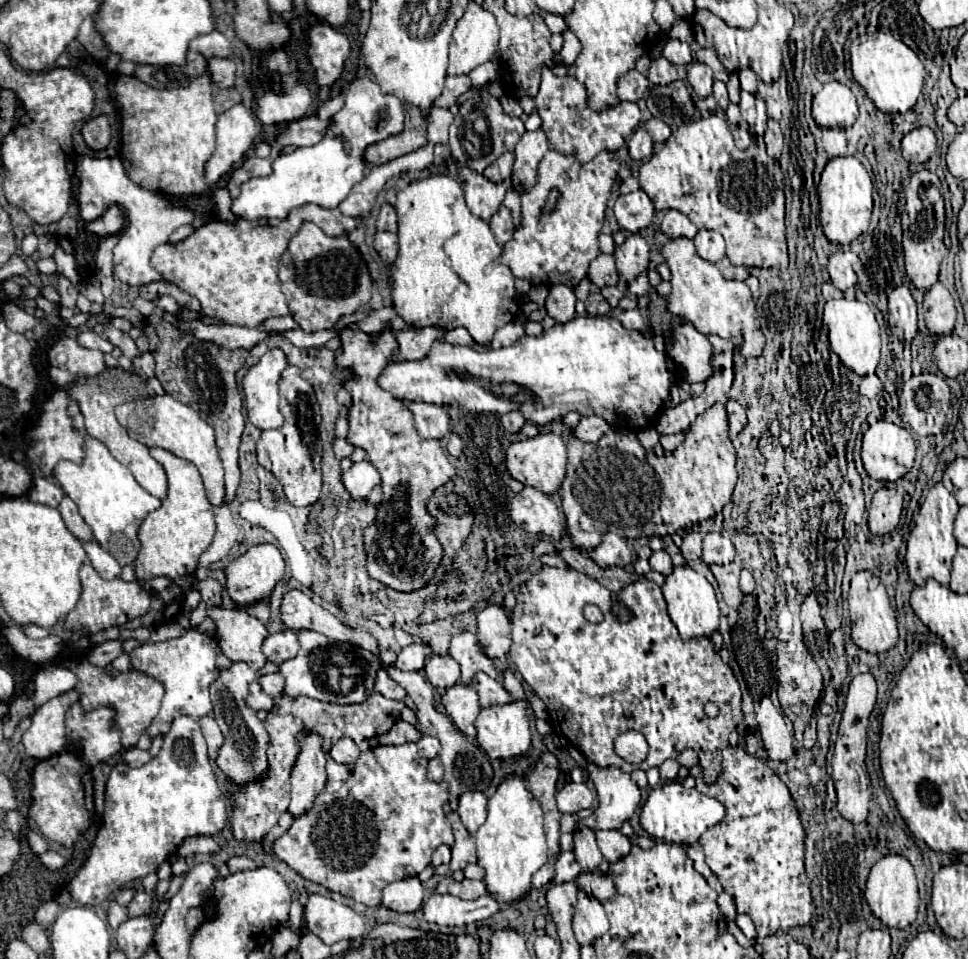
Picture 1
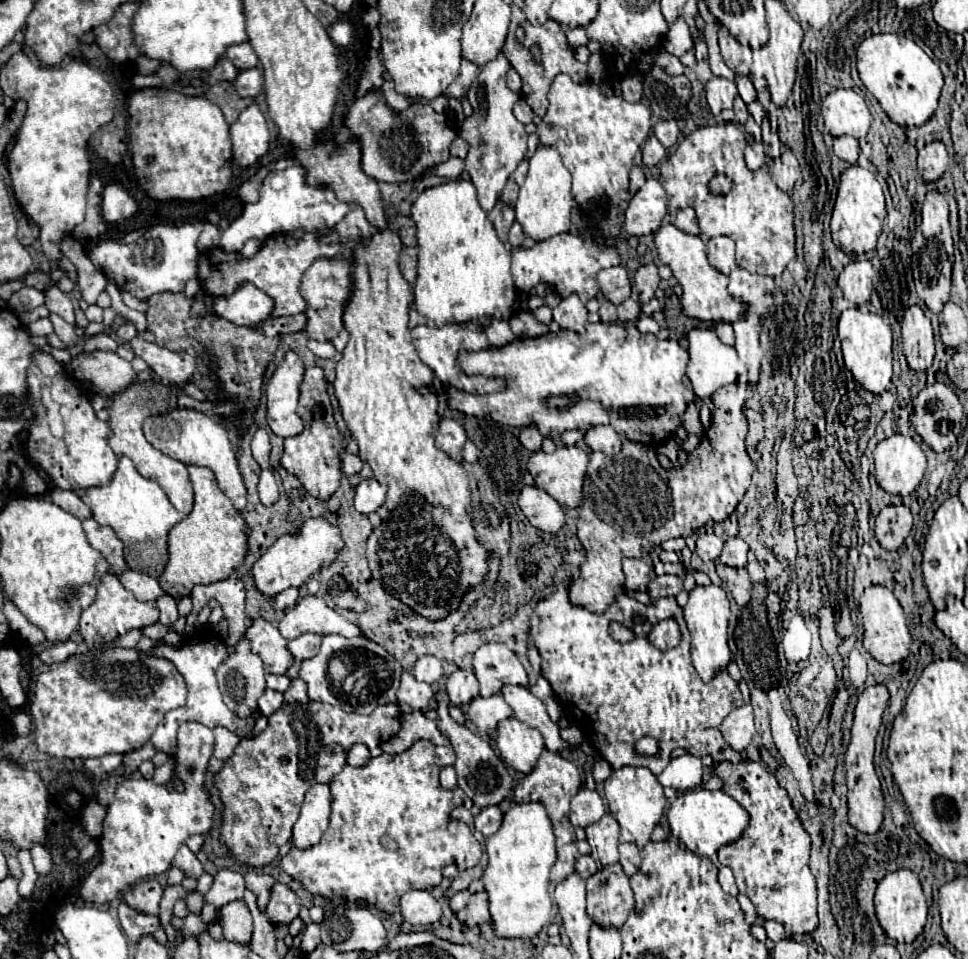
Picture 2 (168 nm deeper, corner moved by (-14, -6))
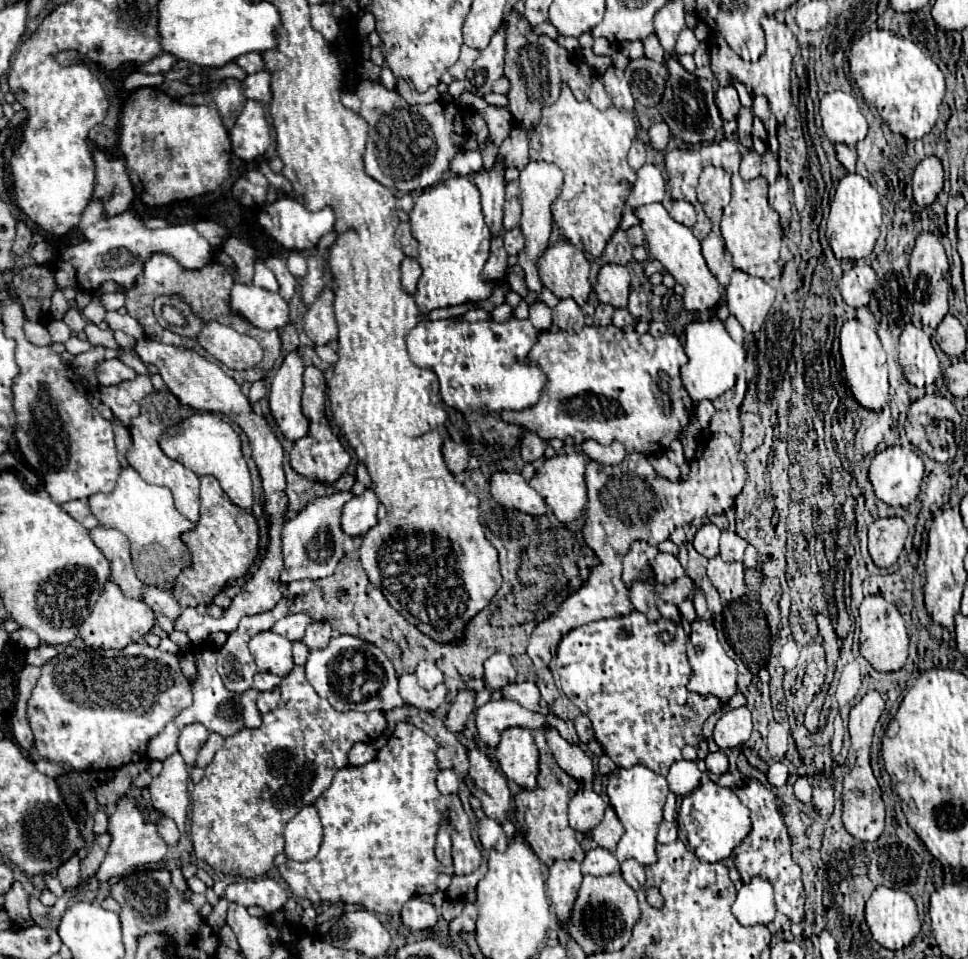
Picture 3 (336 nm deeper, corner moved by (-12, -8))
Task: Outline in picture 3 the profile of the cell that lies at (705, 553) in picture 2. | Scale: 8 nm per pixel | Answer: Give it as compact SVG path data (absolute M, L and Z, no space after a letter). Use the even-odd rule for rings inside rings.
M708 523L708 525L704 525L704 527L698 529L698 533L694 535L692 545L694 545L694 549L700 555L704 555L704 557L710 559L710 557L718 555L718 539L720 539L720 529L716 525Z

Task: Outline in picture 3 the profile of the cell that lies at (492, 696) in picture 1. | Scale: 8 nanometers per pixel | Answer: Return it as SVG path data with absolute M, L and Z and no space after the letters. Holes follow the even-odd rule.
M546 725L546 741L548 741L550 751L554 753L558 767L564 773L574 777L578 783L592 783L594 781L594 777L596 777L594 763L578 745L572 745L566 739L562 739L560 733L548 725Z

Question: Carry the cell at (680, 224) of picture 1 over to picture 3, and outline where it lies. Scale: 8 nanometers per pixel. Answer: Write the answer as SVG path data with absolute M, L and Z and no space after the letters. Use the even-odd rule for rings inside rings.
M674 201L670 215L672 215L672 219L676 219L678 223L688 225L688 227L692 227L696 223L696 211L694 211L692 203L688 203L688 201Z

